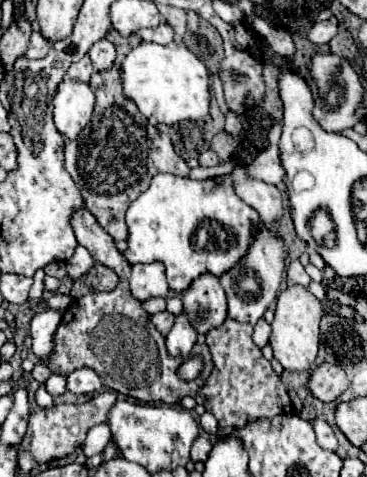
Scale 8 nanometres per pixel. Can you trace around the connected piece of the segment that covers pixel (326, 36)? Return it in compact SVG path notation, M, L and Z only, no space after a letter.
M317 22L311 30L309 30L309 34L307 34L307 38L313 42L313 44L329 44L333 38L335 38L335 34L337 34L337 24L335 22Z

